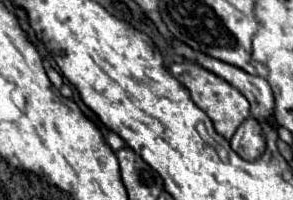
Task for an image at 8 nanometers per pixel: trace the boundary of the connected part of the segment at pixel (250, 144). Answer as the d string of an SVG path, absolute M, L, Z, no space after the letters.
M245 119L231 139L231 149L245 161L253 161L265 151L265 133L263 127L253 119Z

